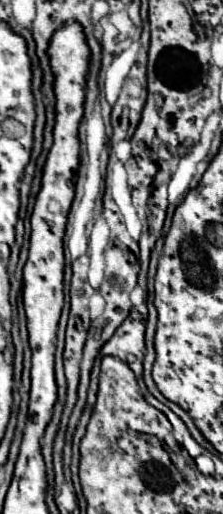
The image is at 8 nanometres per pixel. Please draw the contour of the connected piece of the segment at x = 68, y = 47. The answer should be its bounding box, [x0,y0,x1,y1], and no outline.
[48,23,90,129]

